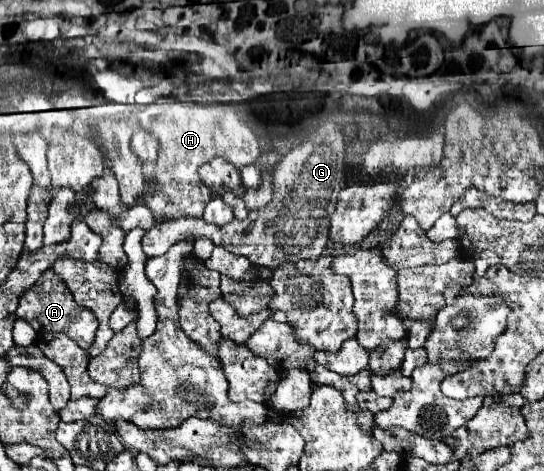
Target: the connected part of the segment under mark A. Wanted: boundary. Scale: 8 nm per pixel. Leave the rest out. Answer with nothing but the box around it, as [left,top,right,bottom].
[17,273,98,349]

